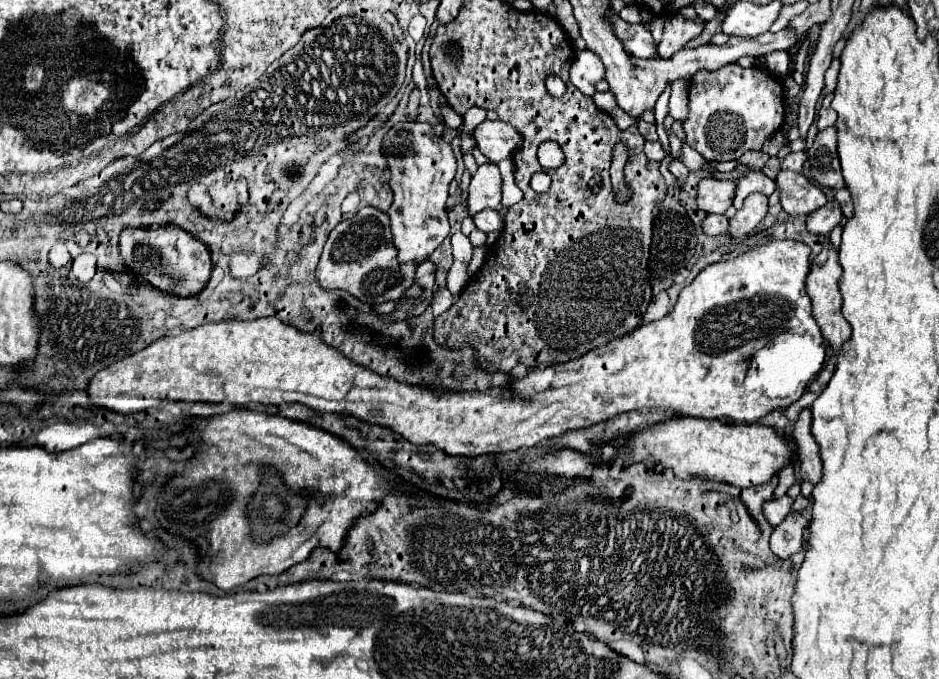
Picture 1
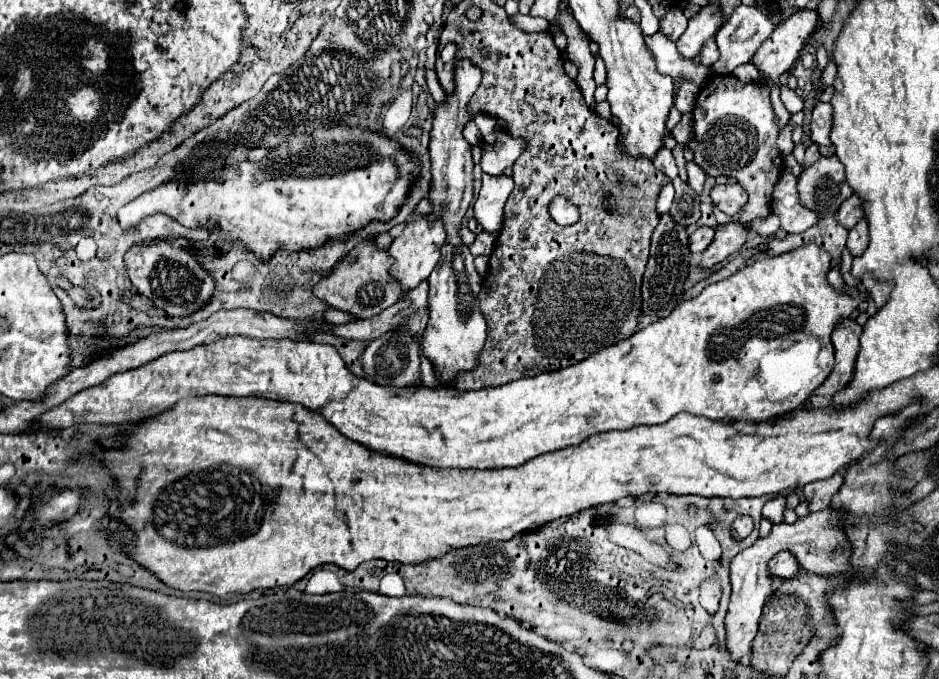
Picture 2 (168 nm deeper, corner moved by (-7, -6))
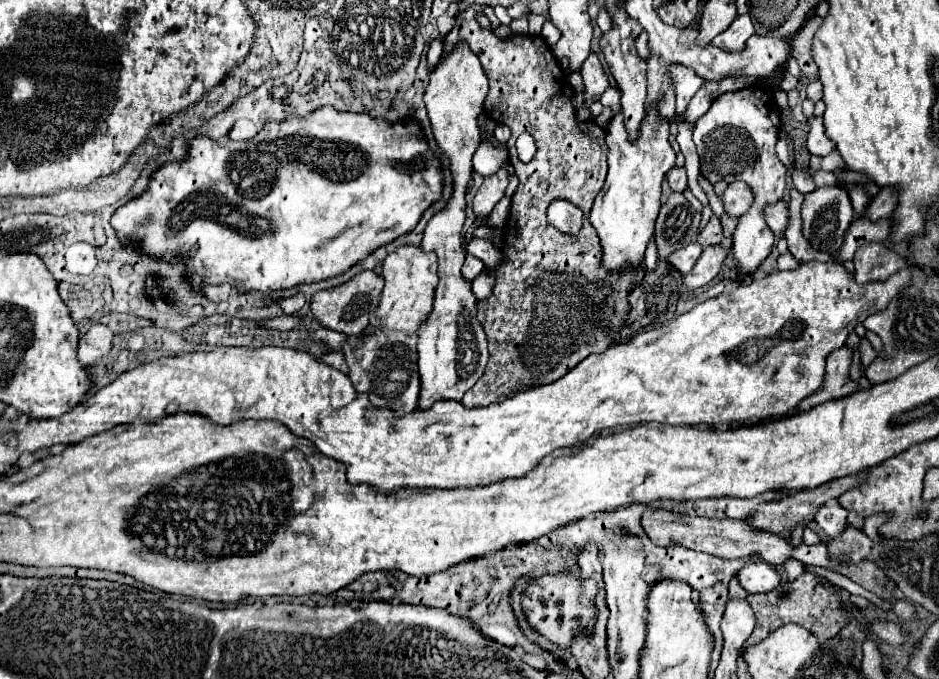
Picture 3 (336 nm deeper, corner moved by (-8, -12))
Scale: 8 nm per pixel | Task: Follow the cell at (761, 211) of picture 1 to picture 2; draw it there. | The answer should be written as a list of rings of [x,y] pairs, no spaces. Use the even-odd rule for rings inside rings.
[[[729,223],[729,225],[719,225],[715,229],[715,239],[713,243],[703,251],[699,269],[711,269],[717,263],[725,261],[731,253],[739,251],[743,243],[747,241],[747,229],[741,223]]]

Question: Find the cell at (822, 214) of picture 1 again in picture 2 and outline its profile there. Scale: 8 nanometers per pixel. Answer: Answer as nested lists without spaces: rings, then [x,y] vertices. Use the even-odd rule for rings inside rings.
[[[851,195],[839,209],[837,213],[837,221],[841,225],[845,225],[847,229],[853,229],[857,225],[857,221],[861,221],[865,217],[865,209],[861,205],[861,199],[857,195]]]

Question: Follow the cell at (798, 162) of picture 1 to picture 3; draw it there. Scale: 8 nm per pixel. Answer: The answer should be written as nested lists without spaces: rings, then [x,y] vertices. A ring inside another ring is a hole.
[[[832,151],[826,157],[812,157],[810,159],[810,169],[826,169],[826,171],[834,171],[838,167],[846,167],[842,163],[842,157],[838,155],[838,151]]]

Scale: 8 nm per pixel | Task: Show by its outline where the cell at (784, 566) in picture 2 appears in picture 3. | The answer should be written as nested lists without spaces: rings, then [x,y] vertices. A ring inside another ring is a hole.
[[[748,563],[738,571],[738,579],[748,593],[768,593],[780,585],[780,575],[770,563]]]

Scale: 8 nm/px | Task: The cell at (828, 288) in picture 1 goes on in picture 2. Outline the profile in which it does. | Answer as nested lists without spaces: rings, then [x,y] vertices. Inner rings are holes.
[[[843,319],[841,325],[833,331],[833,347],[835,347],[835,367],[823,385],[815,389],[815,395],[835,395],[845,389],[855,373],[855,359],[859,353],[859,335],[861,327],[853,319]]]

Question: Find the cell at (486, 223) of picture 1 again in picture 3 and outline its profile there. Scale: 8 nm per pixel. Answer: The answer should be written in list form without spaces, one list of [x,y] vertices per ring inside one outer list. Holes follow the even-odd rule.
[[[466,255],[466,263],[462,267],[462,273],[466,279],[474,279],[476,275],[480,275],[484,271],[484,263],[482,259],[474,257],[474,255]]]

